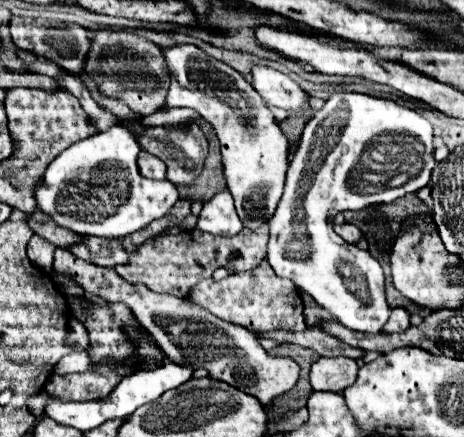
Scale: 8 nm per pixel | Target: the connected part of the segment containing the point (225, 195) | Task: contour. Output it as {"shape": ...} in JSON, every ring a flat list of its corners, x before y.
{"shape":[[228,190,218,192,212,200,208,200,198,216,198,228,202,232,230,238,242,230,242,222,234,210,234,200]]}

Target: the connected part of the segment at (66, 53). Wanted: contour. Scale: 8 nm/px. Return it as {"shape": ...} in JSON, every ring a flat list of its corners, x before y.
{"shape":[[12,22,10,34,18,48,54,60,68,72,80,72,84,52,88,52,88,44,92,40,92,36,88,36,88,30,78,24,68,24,62,28,44,28,22,26]]}

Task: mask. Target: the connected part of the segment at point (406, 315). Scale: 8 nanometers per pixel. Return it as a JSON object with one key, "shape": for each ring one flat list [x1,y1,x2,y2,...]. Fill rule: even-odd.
{"shape":[[392,308,392,316,384,324,382,332,404,332,408,328,410,328,410,312,406,308]]}

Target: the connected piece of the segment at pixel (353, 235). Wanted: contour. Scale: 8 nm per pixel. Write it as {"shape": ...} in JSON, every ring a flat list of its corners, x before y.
{"shape":[[344,222,344,224,334,224,334,232,336,232,338,236,342,236,342,238,344,238,346,242,350,242,350,244,356,244,356,242,362,240,362,232,360,232,356,226,348,224,348,222]]}

